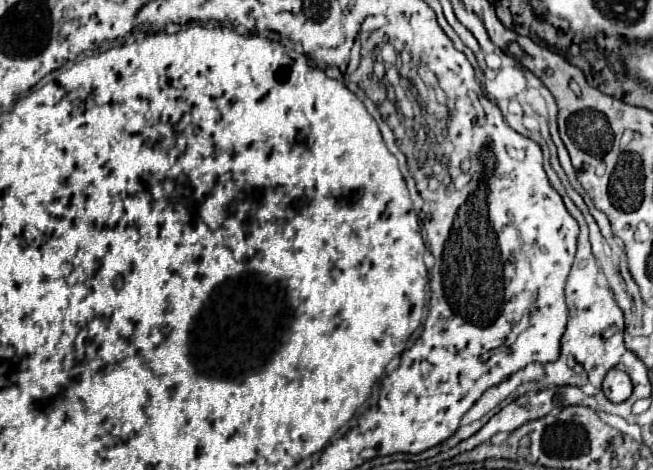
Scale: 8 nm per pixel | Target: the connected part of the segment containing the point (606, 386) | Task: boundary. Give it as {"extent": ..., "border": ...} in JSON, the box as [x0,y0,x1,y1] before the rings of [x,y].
{"extent":[602,369,632,403],"border":[[[610,369],[604,377],[604,383],[602,383],[602,391],[604,395],[612,401],[612,403],[622,403],[630,397],[632,393],[632,381],[628,377],[626,371],[622,369]]]}

